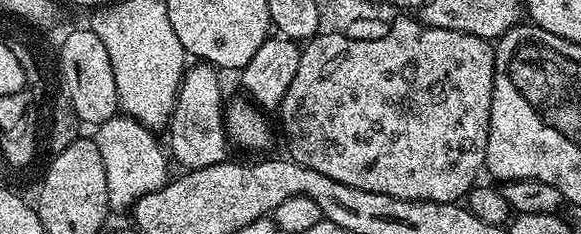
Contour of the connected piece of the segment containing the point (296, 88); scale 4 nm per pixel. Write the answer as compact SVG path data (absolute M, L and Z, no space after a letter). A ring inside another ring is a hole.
M400 17L390 24L388 33L384 33L384 37L376 37L376 41L356 41L345 33L319 33L302 47L300 69L296 69L296 77L292 77L292 85L288 85L288 93L280 108L282 131L286 134L287 145L290 146L289 158L300 165L308 165L308 169L316 169L316 173L324 173L324 177L332 177L332 181L352 185L352 189L368 189L368 193L384 193L388 197L412 201L456 203L465 200L470 190L479 182L478 174L483 174L486 166L493 88L494 47L487 40L472 37L468 33L452 33L452 29L425 27L414 17Z

